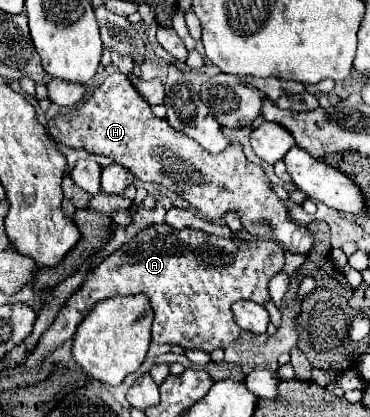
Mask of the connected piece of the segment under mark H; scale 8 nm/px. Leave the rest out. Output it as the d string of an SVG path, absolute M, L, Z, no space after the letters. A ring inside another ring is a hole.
M123 73L109 75L81 109L59 113L47 127L57 143L105 155L125 165L137 179L165 185L197 207L207 219L219 219L227 211L237 211L245 231L255 237L279 241L291 253L305 255L313 247L311 233L289 219L285 201L271 191L263 167L245 157L241 143L235 141L217 155L205 151L199 143L175 131L165 119L155 117Z

